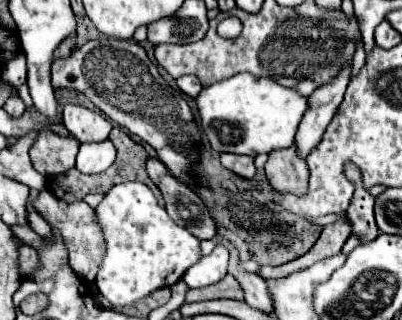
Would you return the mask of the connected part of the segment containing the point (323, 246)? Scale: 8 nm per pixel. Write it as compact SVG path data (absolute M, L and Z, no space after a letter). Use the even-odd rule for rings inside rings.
M339 216L337 222L323 226L323 232L319 236L319 240L309 250L309 254L303 254L301 258L297 258L293 262L287 262L285 266L275 266L275 268L263 266L261 276L265 276L265 278L283 278L283 276L289 276L297 270L309 268L311 264L315 264L319 260L331 258L331 256L341 252L341 248L345 244L345 240L349 238L349 234L351 234L351 222L347 220L347 216Z

